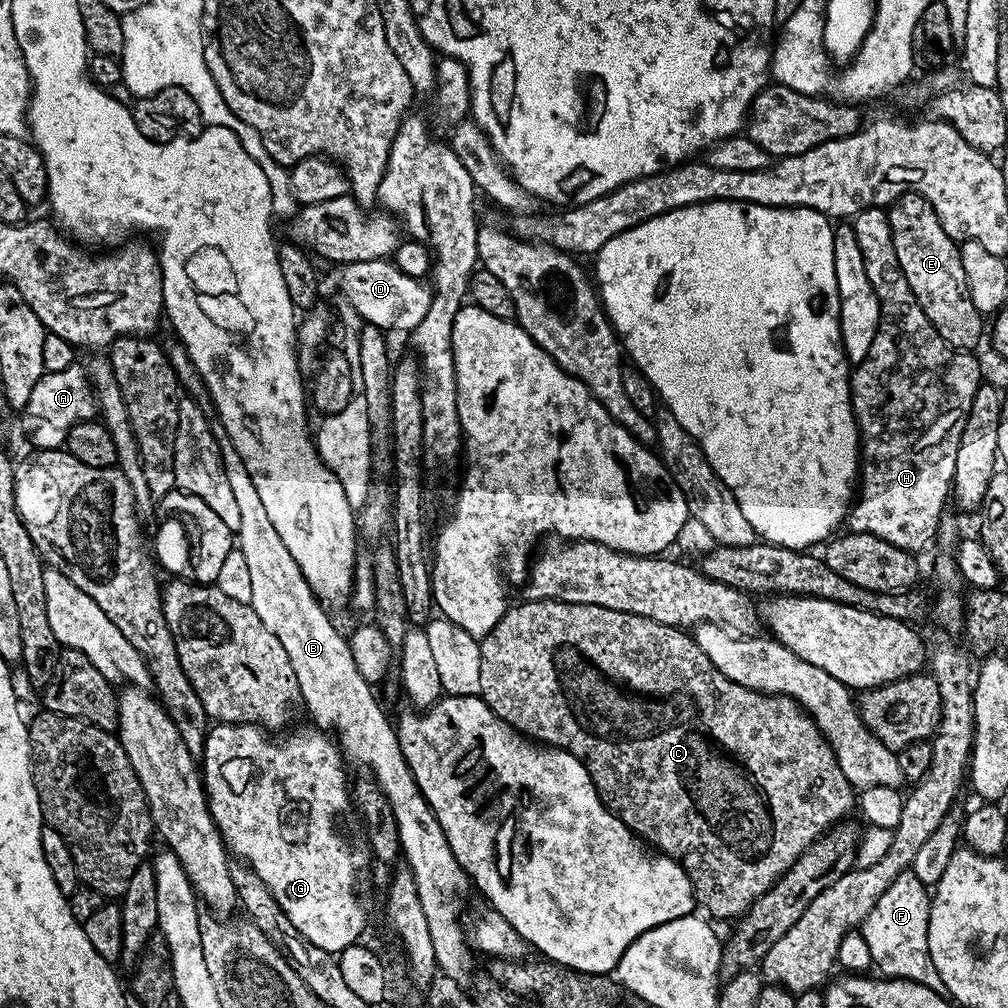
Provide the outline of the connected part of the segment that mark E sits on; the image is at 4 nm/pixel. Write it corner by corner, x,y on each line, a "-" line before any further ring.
904,192
887,209
890,234
894,238
894,254
898,254
898,269
904,272
907,291
922,306
926,318
938,330
946,343
957,350
975,349
980,335
985,335
985,317
974,306
962,271
962,258
957,241
942,230
934,206
922,194

